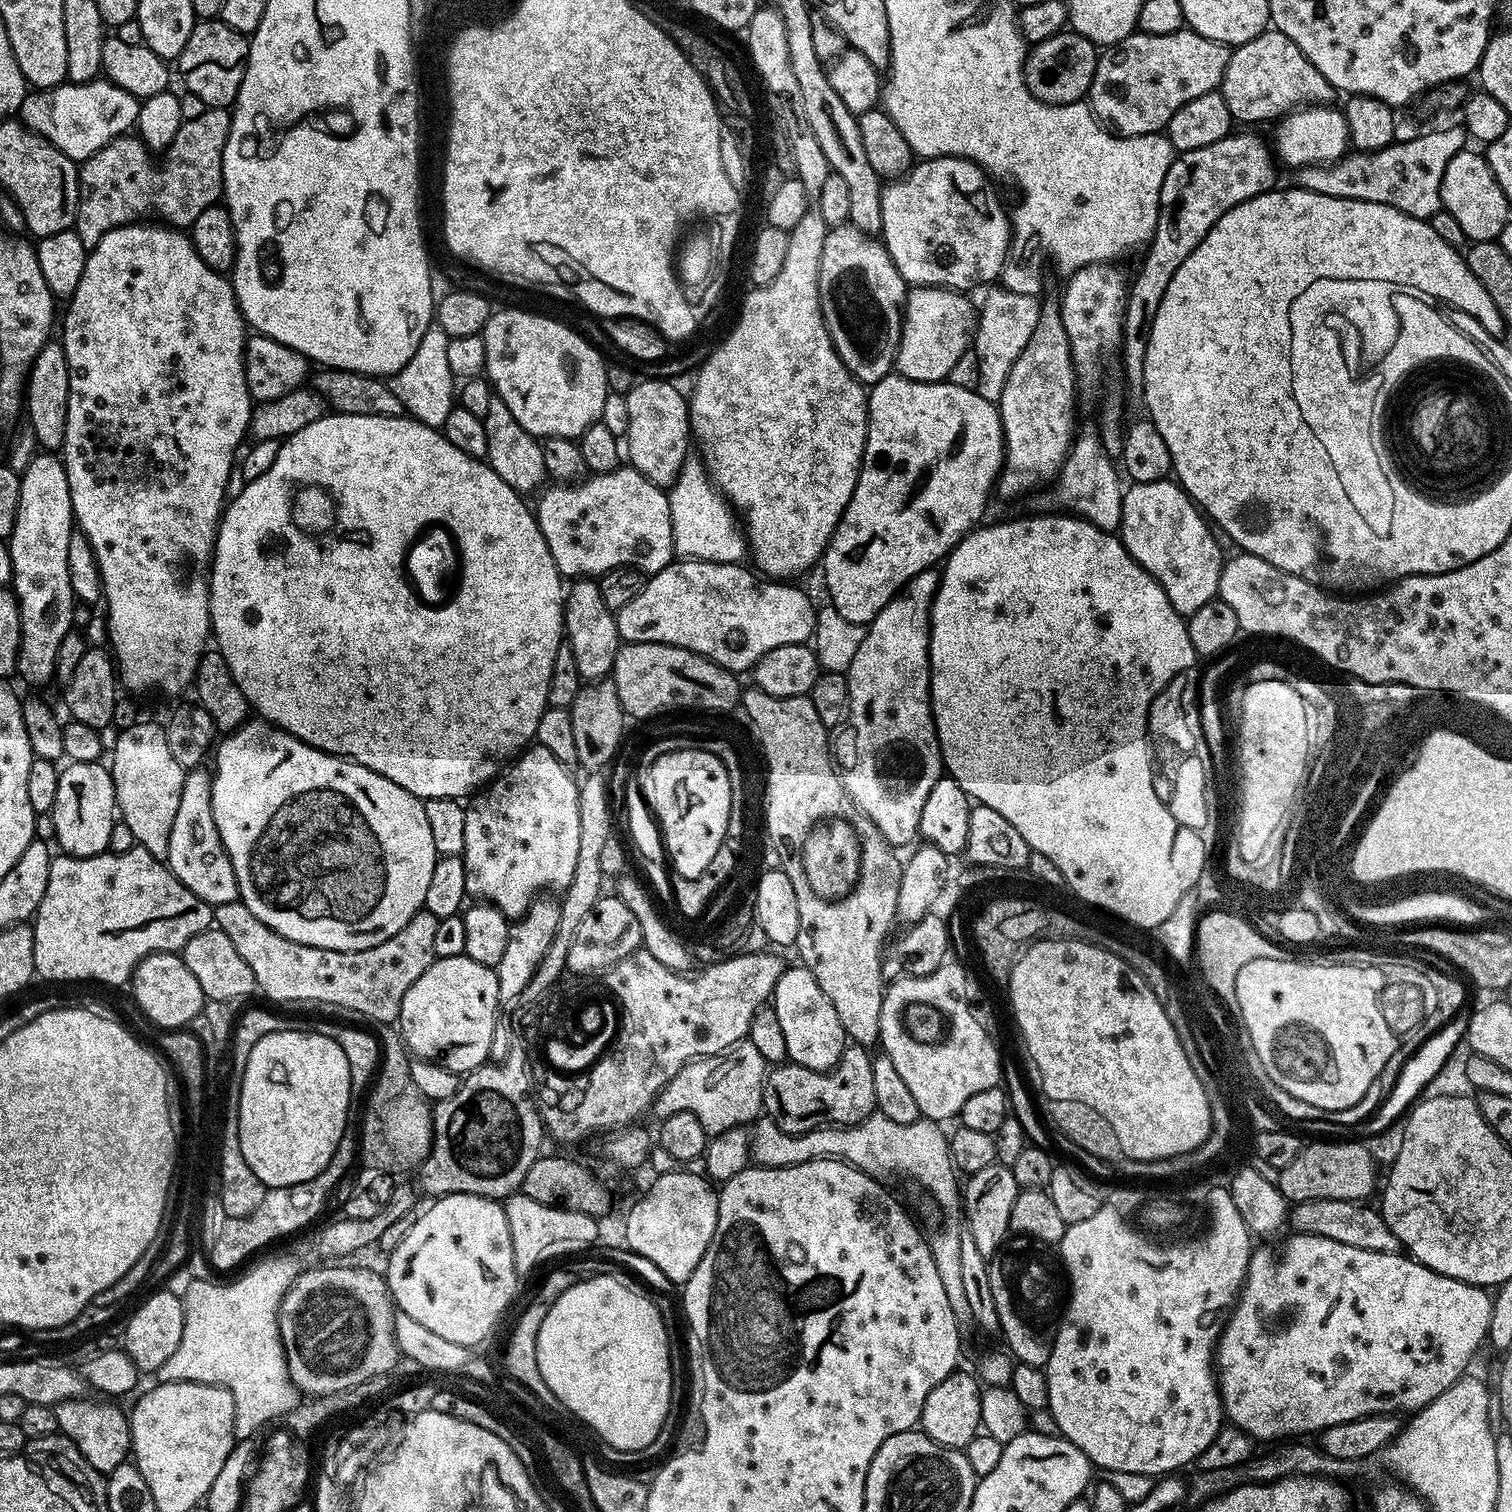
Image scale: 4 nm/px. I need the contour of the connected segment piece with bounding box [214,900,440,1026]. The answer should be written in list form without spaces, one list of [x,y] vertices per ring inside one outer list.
[[[240,900],[218,904],[214,908],[215,927],[220,928],[222,934],[226,934],[226,938],[230,938],[230,942],[234,942],[238,954],[242,954],[242,958],[246,958],[246,966],[250,966],[250,970],[254,970],[256,986],[261,993],[264,991],[272,1000],[317,1000],[320,1004],[337,1004],[340,1008],[349,1008],[350,1011],[357,1012],[360,1016],[369,1016],[370,1019],[377,1020],[376,1024],[380,1026],[391,1025],[393,1022],[399,1021],[402,998],[406,998],[406,990],[410,990],[410,986],[414,986],[414,982],[418,982],[418,978],[422,978],[422,974],[426,974],[426,970],[432,965],[433,960],[437,959],[434,954],[434,933],[438,930],[439,921],[439,916],[421,910],[414,914],[414,918],[410,918],[410,922],[406,922],[406,926],[402,926],[402,930],[398,930],[398,934],[394,934],[394,938],[386,938],[386,942],[378,942],[378,946],[366,950],[343,952],[342,950],[322,950],[318,946],[306,946],[298,942],[290,942],[290,938],[282,938],[282,934],[270,930],[270,926],[258,922],[258,918],[254,918],[254,914],[250,914],[248,907]]]

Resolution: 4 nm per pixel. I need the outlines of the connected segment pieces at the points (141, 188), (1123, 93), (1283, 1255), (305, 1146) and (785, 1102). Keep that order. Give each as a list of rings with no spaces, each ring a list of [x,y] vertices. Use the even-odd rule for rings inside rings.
[[[205,107],[204,112],[198,114],[198,118],[181,123],[176,140],[170,149],[171,155],[173,154],[172,160],[162,161],[157,168],[155,162],[151,160],[153,157],[150,155],[149,149],[144,147],[144,141],[135,135],[125,134],[116,140],[111,140],[105,148],[98,150],[89,160],[83,161],[79,165],[80,204],[76,207],[74,225],[78,238],[82,240],[88,250],[91,250],[110,230],[152,217],[159,218],[165,225],[177,230],[191,229],[194,218],[198,218],[198,214],[202,214],[202,210],[206,210],[221,199],[224,190],[222,158],[231,125],[232,114],[228,108]],[[188,159],[192,159],[192,164],[184,161]]]
[[[1191,30],[1153,36],[1137,31],[1116,45],[1105,47],[1099,53],[1087,99],[1096,119],[1105,128],[1121,136],[1160,132],[1167,129],[1170,118],[1174,118],[1174,110],[1182,110],[1182,106],[1186,106],[1190,98],[1198,98],[1219,89],[1228,65],[1229,51],[1229,45],[1219,44]]]
[[[1292,1234],[1289,1237],[1284,1244],[1284,1252],[1271,1252],[1268,1248],[1260,1247],[1253,1251],[1244,1287],[1240,1289],[1240,1295],[1227,1317],[1214,1357],[1225,1417],[1252,1437],[1253,1441],[1280,1442],[1285,1438],[1303,1437],[1300,1436],[1303,1432],[1319,1434],[1330,1426],[1338,1426],[1338,1422],[1354,1422],[1354,1418],[1396,1414],[1399,1413],[1399,1408],[1408,1412],[1407,1414],[1415,1414],[1434,1402],[1438,1394],[1450,1390],[1450,1386],[1454,1386],[1454,1382],[1469,1371],[1468,1363],[1475,1358],[1480,1343],[1484,1344],[1488,1340],[1494,1296],[1487,1287],[1467,1284],[1458,1278],[1438,1274],[1400,1252],[1357,1250],[1354,1246],[1346,1246],[1346,1242],[1334,1242],[1331,1238],[1321,1236]]]
[[[282,1030],[260,1038],[250,1050],[241,1080],[238,1134],[250,1170],[271,1188],[292,1186],[292,1180],[316,1176],[324,1168],[324,1160],[332,1156],[340,1128],[348,1128],[344,1125],[344,1104],[354,1104],[350,1062],[346,1062],[346,1050],[334,1038],[318,1030]]]
[[[849,1043],[845,1047],[840,1061],[829,1072],[810,1070],[806,1066],[791,1062],[769,1067],[764,1078],[763,1111],[782,1131],[794,1136],[815,1128],[860,1124],[867,1116],[876,1111],[872,1058],[873,1053],[869,1049],[864,1048],[861,1044]]]

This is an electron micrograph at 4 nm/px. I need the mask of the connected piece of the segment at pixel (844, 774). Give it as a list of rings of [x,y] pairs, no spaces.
[[[939,571],[920,572],[867,625],[865,640],[846,673],[850,694],[848,721],[834,736],[834,763],[844,788],[893,846],[917,839],[922,806],[926,806],[930,790],[934,790],[934,784],[944,772],[944,759],[940,756],[936,723],[932,717],[928,666],[928,618],[939,584]]]

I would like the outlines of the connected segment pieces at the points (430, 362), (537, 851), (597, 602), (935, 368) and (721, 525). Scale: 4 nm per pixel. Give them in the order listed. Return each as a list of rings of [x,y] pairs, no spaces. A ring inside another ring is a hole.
[[[439,326],[428,328],[426,334],[422,334],[422,342],[418,342],[418,350],[414,350],[414,358],[390,378],[394,394],[398,394],[405,413],[431,428],[443,429],[458,400],[458,384],[450,370],[450,361],[446,359],[449,339]]]
[[[532,746],[521,751],[515,762],[509,763],[487,787],[467,801],[462,855],[466,866],[466,890],[473,901],[492,904],[503,916],[519,918],[541,893],[552,890],[548,888],[567,888],[574,878],[574,866],[578,866],[580,814],[580,784],[568,772],[571,772],[569,765],[554,758],[550,750]]]
[[[580,578],[567,589],[564,601],[564,630],[566,642],[574,650],[574,662],[581,681],[595,682],[611,673],[616,651],[621,646],[614,612],[607,608],[600,593],[599,583],[592,578]]]
[[[913,287],[907,293],[904,301],[904,329],[900,332],[900,349],[896,352],[895,371],[901,376],[934,384],[947,381],[950,370],[965,359],[964,351],[969,351],[974,340],[976,321],[978,319],[977,309],[972,308],[965,293],[950,288],[917,288]]]
[[[695,459],[685,460],[678,478],[667,489],[675,555],[689,560],[739,564],[746,556],[746,536],[738,523],[737,513],[708,479],[708,469]]]

